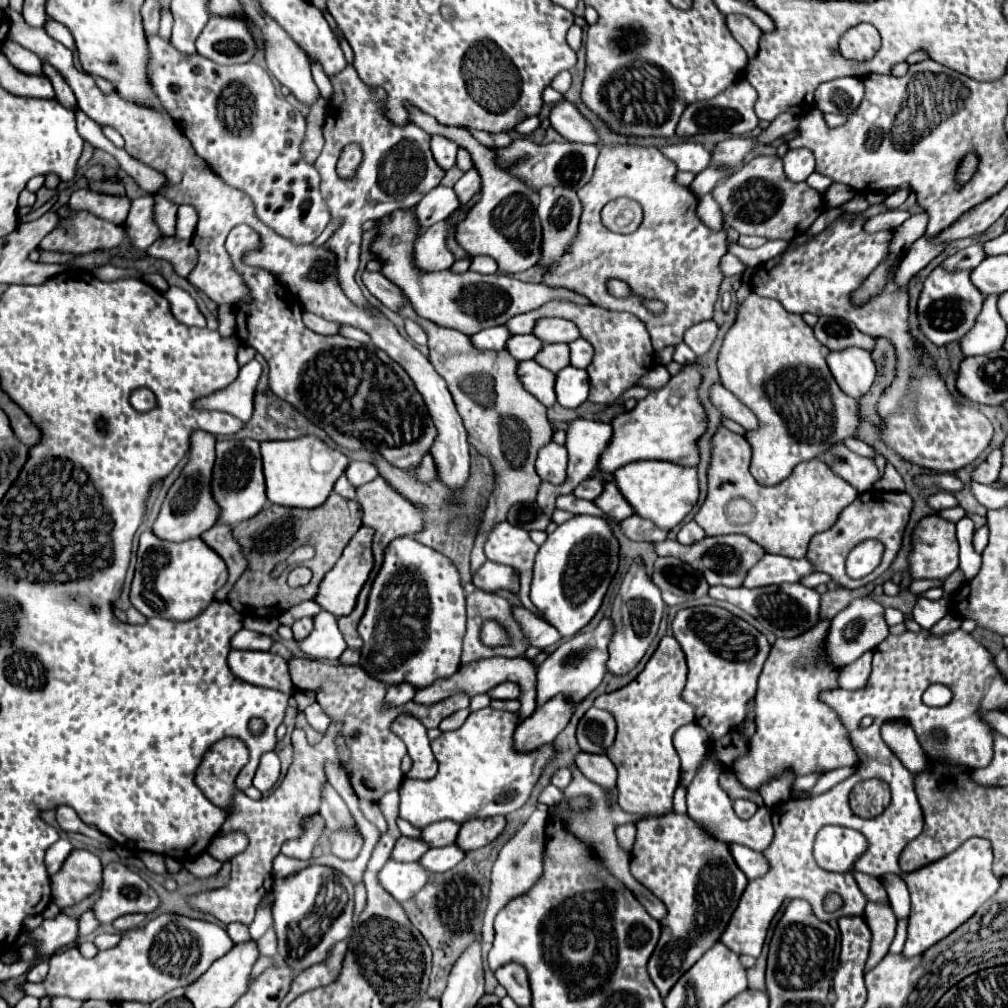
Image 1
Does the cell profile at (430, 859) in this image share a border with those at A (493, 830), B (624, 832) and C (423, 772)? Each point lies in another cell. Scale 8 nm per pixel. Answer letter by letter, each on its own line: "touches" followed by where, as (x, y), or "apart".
A: touches (459, 848)
B: apart
C: apart

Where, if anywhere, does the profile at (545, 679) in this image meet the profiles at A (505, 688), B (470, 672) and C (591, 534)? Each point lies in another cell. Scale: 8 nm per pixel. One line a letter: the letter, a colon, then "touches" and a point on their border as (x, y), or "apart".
A: apart
B: touches (535, 688)
C: touches (571, 636)

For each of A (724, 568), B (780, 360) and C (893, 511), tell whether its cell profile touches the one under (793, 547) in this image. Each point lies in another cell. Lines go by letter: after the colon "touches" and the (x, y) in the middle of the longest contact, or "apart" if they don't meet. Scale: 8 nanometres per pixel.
A: touches (741, 533)
B: touches (782, 479)
C: touches (829, 526)

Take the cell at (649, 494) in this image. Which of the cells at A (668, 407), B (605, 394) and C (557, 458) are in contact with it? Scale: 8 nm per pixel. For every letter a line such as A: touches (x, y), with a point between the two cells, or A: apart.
A: touches (655, 459)
B: apart
C: apart

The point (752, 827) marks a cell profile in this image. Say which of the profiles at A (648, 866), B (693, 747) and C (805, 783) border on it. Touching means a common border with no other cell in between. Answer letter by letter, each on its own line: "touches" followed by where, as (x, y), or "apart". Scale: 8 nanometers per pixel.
A: touches (703, 830)
B: touches (699, 769)
C: apart

